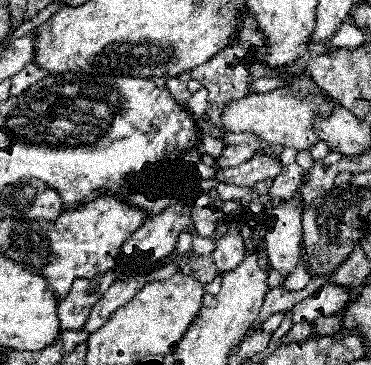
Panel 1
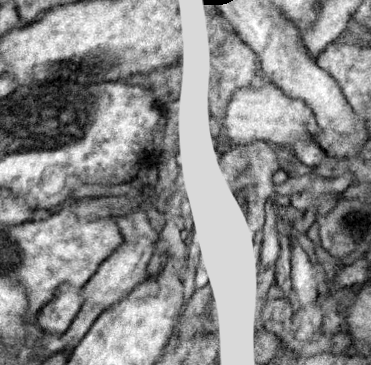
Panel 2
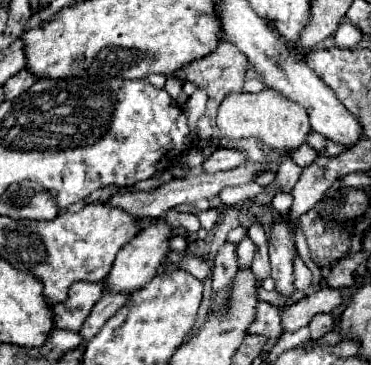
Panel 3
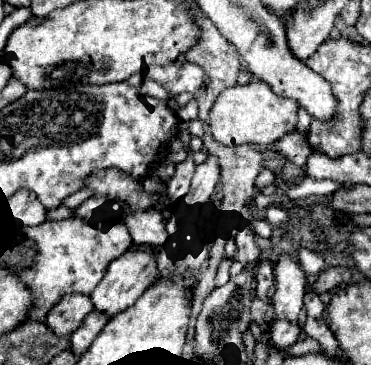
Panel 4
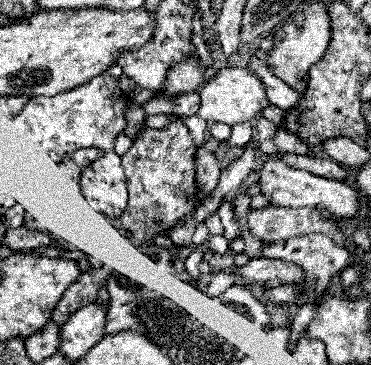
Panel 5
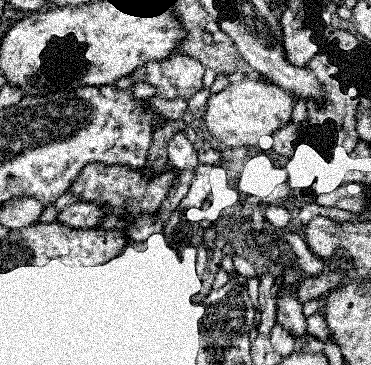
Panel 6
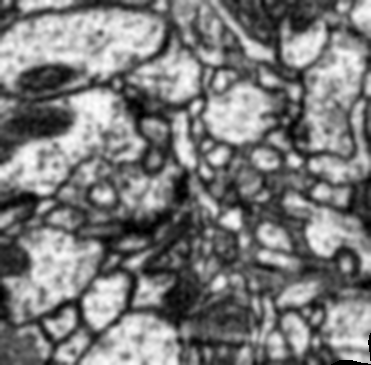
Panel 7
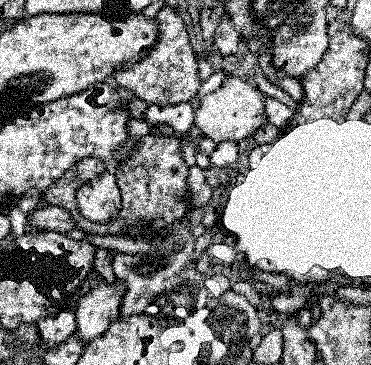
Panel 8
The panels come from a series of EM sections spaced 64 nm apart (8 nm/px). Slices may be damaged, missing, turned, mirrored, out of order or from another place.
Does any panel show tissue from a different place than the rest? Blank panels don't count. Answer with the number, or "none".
none

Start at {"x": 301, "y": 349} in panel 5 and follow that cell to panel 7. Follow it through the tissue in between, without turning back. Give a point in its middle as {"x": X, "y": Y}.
{"x": 298, "y": 332}

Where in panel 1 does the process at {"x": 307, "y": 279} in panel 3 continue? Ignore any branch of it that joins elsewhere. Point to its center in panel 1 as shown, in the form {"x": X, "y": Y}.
{"x": 300, "y": 278}

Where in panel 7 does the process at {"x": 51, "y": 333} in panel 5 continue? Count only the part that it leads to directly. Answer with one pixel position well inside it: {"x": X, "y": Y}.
{"x": 58, "y": 326}

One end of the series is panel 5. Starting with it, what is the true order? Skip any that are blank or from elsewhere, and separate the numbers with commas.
5, 8, 7, 6, 4, 2, 3, 1

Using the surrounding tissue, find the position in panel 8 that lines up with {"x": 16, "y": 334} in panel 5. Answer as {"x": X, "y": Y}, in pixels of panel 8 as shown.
{"x": 24, "y": 323}

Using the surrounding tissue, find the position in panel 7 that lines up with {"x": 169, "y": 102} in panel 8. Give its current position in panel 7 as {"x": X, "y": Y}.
{"x": 169, "y": 102}

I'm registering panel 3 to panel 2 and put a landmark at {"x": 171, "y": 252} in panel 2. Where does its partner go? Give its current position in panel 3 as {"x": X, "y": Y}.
{"x": 187, "y": 251}

